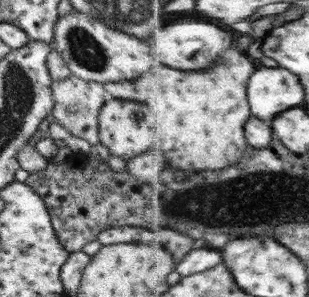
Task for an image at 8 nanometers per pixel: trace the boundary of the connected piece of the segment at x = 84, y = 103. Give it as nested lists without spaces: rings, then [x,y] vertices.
[[[70,74],[60,81],[52,79],[50,89],[53,102],[51,115],[55,122],[64,127],[74,137],[88,141],[90,145],[99,143],[97,117],[103,103],[109,98],[103,85]]]

